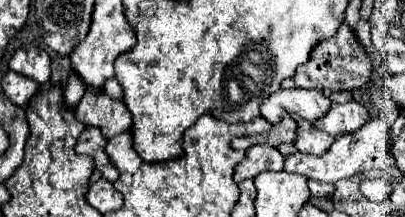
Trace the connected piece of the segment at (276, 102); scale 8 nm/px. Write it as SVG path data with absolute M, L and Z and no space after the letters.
M292 88L292 90L278 90L262 100L260 114L266 118L270 124L278 122L282 114L296 114L306 118L308 122L314 122L322 118L330 110L330 98L324 96L320 90L302 90L302 88Z

